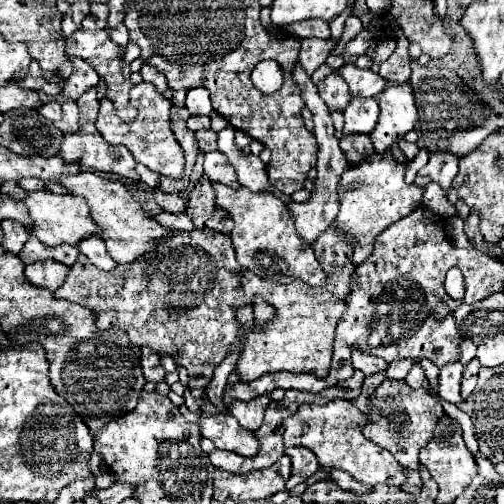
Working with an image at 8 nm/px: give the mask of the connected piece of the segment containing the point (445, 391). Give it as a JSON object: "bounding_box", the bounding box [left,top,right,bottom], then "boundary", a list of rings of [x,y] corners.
{"bounding_box":[439,362,463,404],"boundary":[[[451,362],[451,364],[439,368],[439,396],[443,400],[447,400],[451,404],[461,402],[461,394],[459,394],[461,374],[463,374],[461,362]]]}

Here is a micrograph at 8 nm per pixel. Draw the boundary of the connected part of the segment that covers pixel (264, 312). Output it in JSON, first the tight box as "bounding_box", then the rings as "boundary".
{"bounding_box":[255,298,273,328],"boundary":[[[257,298],[257,304],[255,304],[255,322],[257,322],[257,328],[261,328],[265,324],[265,320],[273,318],[273,308],[267,306],[267,302],[261,302],[261,298]]]}

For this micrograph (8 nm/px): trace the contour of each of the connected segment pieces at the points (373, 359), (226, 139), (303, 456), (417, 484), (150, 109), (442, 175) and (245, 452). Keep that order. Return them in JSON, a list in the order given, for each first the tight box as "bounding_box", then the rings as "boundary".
[{"bounding_box":[351,348,387,376],"boundary":[[[355,348],[351,352],[351,362],[353,362],[353,368],[361,370],[365,376],[371,376],[375,372],[381,372],[381,370],[387,370],[387,362],[377,358],[377,356],[369,356],[365,352],[361,352],[359,348]]]},{"bounding_box":[217,126,269,190],"boundary":[[[227,126],[219,132],[217,138],[217,150],[221,150],[231,166],[237,172],[237,180],[241,186],[247,186],[249,190],[267,190],[269,188],[269,178],[267,178],[267,168],[263,166],[261,158],[255,154],[245,154],[237,144],[235,144],[235,128]]]},{"bounding_box":[285,446,319,490],"boundary":[[[299,446],[299,448],[285,448],[285,454],[291,456],[291,478],[287,482],[287,490],[291,490],[293,486],[305,482],[319,468],[315,454],[311,450],[305,450],[303,446]]]},{"bounding_box":[401,468,423,494],"boundary":[[[405,468],[405,476],[407,476],[407,482],[401,488],[407,493],[418,494],[423,484],[418,472],[411,468]]]},{"bounding_box":[95,82,183,178],"boundary":[[[141,82],[134,85],[130,93],[131,101],[134,101],[134,107],[139,110],[137,118],[133,122],[123,122],[121,118],[115,116],[113,104],[103,98],[101,100],[101,110],[99,110],[99,118],[95,122],[97,130],[101,132],[101,136],[111,144],[123,144],[131,150],[131,154],[135,156],[137,162],[145,164],[147,168],[163,174],[163,176],[171,176],[171,178],[181,178],[183,176],[183,150],[177,144],[177,140],[173,138],[173,132],[169,128],[169,112],[171,112],[171,102],[165,96],[159,96],[155,86],[149,82]]]},{"bounding_box":[419,152,459,192],"boundary":[[[449,152],[429,154],[429,162],[419,170],[419,176],[427,176],[431,182],[437,182],[445,192],[449,192],[451,182],[457,176],[457,164],[459,160]]]},{"bounding_box":[199,412,259,456],"boundary":[[[199,412],[199,430],[203,438],[209,438],[215,444],[215,448],[231,450],[241,456],[255,456],[259,450],[259,442],[253,432],[239,426],[231,414],[221,416]]]}]

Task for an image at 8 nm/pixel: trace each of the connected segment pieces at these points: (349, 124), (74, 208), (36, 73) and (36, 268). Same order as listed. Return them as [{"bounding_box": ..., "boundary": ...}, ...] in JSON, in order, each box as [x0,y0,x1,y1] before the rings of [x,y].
[{"bounding_box":[343,98,379,134],"boundary":[[[355,98],[345,108],[345,128],[343,134],[355,134],[355,132],[371,132],[379,118],[379,104],[369,98]]]},{"bounding_box":[21,190,97,248],"boundary":[[[37,190],[37,192],[29,192],[21,202],[27,206],[29,216],[33,220],[33,224],[29,226],[29,234],[35,236],[39,242],[43,242],[43,246],[47,248],[55,248],[61,244],[75,246],[81,238],[97,234],[97,226],[91,220],[89,208],[83,198],[69,194],[53,194],[51,190]]]},{"bounding_box":[19,62,61,96],"boundary":[[[33,62],[33,64],[29,66],[29,72],[27,72],[23,78],[19,78],[19,82],[21,82],[23,86],[31,88],[31,90],[43,90],[43,92],[47,92],[47,94],[51,94],[51,96],[61,90],[61,86],[51,84],[51,82],[45,82],[45,78],[43,78],[41,68],[39,68],[37,62]]]},{"bounding_box":[25,258,69,290],"boundary":[[[51,258],[25,266],[25,278],[33,286],[47,288],[47,290],[55,290],[57,286],[61,286],[67,274],[69,274],[69,266],[65,266],[63,262],[51,260]]]}]

